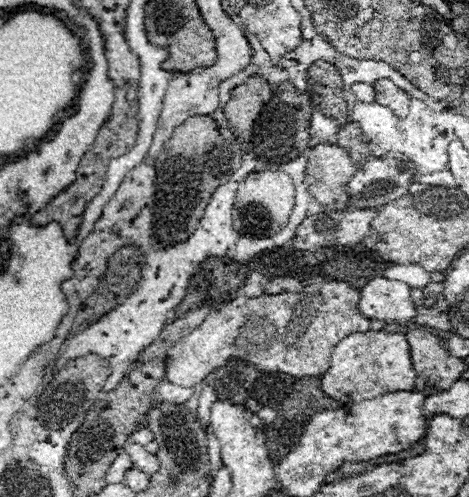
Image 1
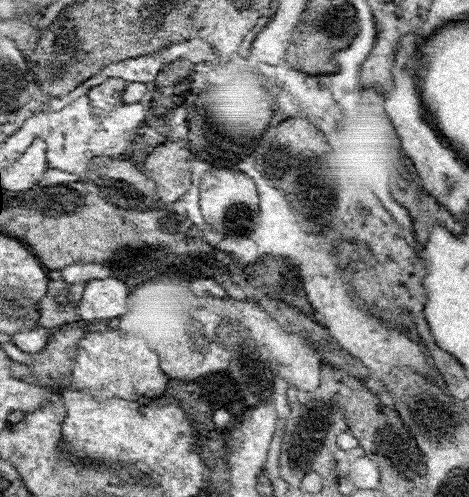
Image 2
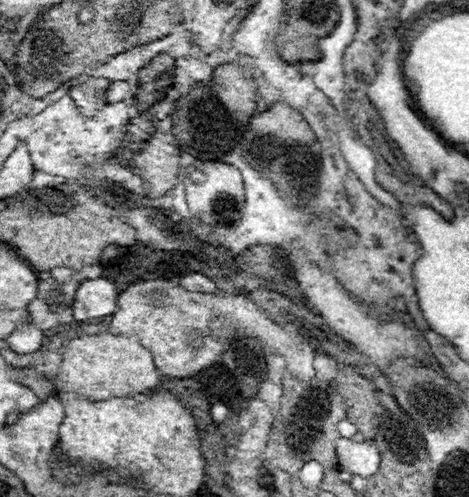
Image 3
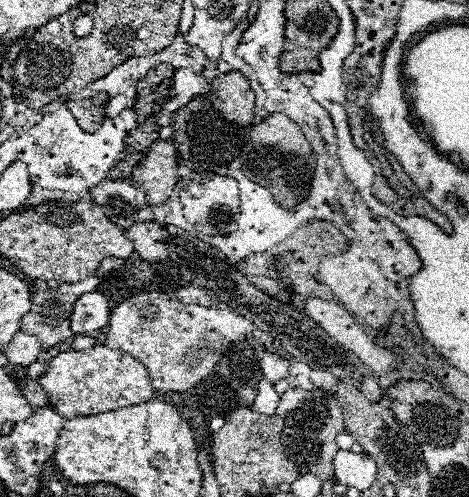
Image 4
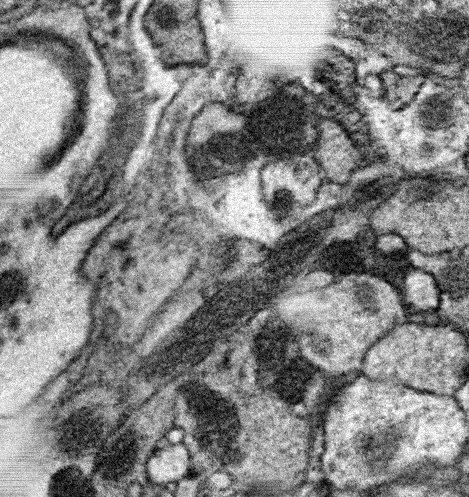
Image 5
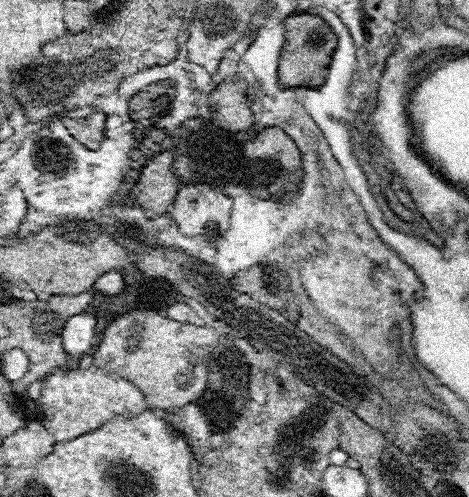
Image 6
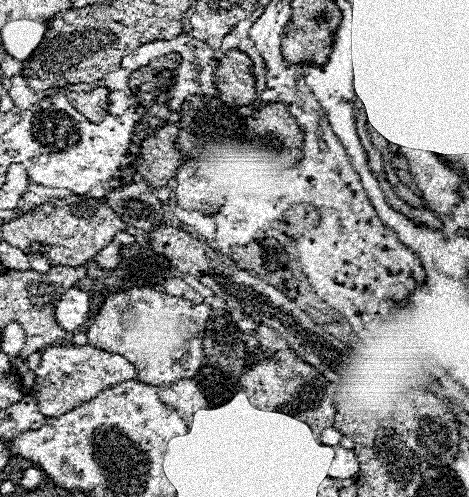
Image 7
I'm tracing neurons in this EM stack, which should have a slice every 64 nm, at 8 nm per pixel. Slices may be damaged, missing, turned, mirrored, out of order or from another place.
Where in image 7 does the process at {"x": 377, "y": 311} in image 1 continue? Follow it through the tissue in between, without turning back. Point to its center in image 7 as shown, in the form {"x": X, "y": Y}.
{"x": 73, "y": 309}

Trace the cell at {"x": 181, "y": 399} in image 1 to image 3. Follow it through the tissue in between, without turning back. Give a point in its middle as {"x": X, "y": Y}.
{"x": 326, "y": 369}

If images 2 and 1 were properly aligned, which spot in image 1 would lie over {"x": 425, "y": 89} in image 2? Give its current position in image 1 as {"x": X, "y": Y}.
{"x": 71, "y": 82}

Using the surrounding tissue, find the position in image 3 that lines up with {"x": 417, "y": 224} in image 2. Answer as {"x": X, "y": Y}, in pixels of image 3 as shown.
{"x": 405, "y": 208}

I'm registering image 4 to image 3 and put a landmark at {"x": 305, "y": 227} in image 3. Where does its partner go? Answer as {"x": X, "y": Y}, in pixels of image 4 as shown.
{"x": 301, "y": 239}

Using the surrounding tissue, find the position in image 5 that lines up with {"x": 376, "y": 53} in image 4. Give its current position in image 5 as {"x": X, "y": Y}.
{"x": 112, "y": 53}

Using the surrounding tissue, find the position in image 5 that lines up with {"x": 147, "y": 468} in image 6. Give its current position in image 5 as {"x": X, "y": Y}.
{"x": 365, "y": 431}

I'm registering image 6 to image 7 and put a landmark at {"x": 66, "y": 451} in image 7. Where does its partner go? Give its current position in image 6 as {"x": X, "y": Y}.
{"x": 73, "y": 478}

